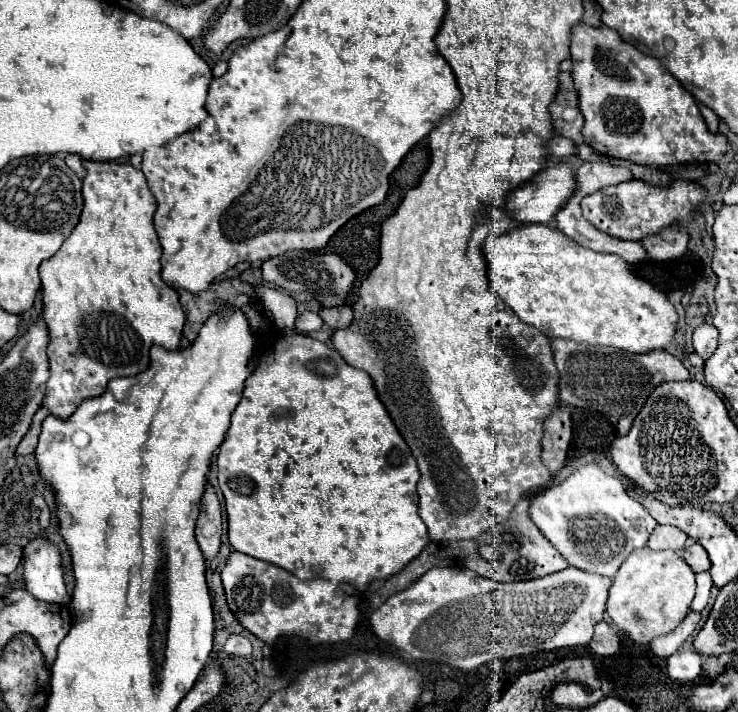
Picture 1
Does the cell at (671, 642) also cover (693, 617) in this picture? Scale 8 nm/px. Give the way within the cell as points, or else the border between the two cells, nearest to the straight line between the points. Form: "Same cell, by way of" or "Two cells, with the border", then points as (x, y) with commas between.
Same cell, by way of (685, 632)

